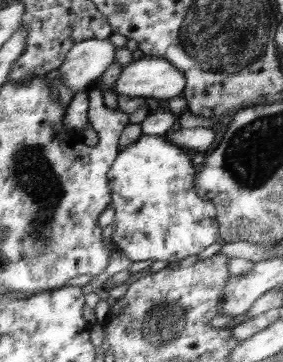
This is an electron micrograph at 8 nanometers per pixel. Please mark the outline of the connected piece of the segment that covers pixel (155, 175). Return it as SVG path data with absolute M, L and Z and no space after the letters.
M141 135L139 140L120 149L107 173L112 190L112 204L115 209L115 233L112 242L123 251L131 262L139 261L181 261L193 254L198 255L213 242L217 243L219 229L218 209L213 202L204 199L195 186L195 168L189 152L169 142L165 136Z

